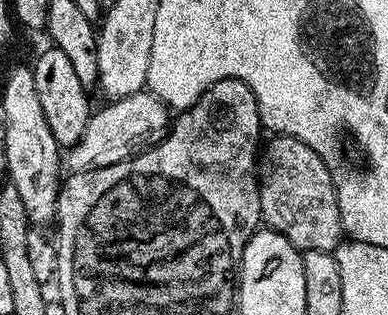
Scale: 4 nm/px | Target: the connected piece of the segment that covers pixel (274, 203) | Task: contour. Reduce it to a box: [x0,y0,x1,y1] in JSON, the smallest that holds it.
[257,135,343,252]

